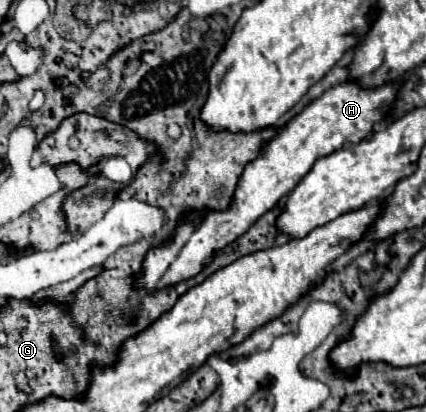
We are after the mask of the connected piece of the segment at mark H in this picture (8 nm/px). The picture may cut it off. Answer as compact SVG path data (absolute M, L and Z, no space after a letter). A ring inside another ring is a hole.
M341 83L309 107L297 113L287 125L263 147L257 159L247 163L233 193L233 201L225 211L185 211L175 225L171 239L159 247L151 247L141 263L141 273L133 277L133 285L145 291L157 291L195 277L213 261L213 255L241 237L263 213L271 211L299 181L309 173L313 163L345 145L357 145L373 133L373 125L381 123L385 111L397 97L397 85L387 83L377 89L361 89L355 83Z

